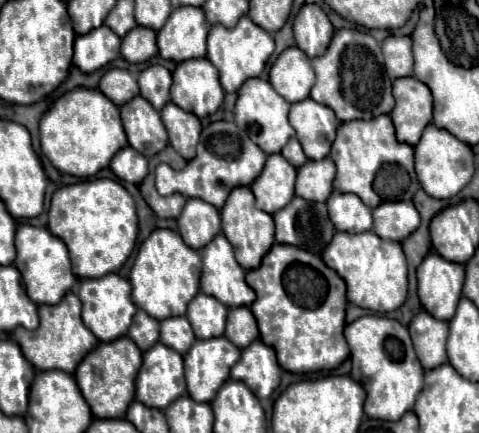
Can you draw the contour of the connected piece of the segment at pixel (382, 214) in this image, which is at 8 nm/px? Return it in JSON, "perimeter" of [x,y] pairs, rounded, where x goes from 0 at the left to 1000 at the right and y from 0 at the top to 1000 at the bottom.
{"perimeter":[[[806,464],[777,485],[781,536],[793,550],[839,559],[877,517],[877,494],[860,464]]]}

